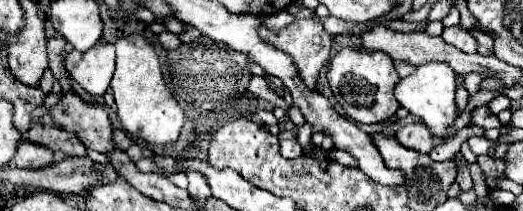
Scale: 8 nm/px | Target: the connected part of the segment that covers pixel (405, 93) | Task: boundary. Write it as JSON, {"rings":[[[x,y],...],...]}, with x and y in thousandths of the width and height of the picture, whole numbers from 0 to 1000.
{"rings":[[[815,299],[795,318],[795,336],[769,374],[757,422],[753,450],[765,479],[769,507],[776,507],[788,545],[803,555],[807,583],[834,640],[841,649],[841,678],[853,678],[860,649],[868,649],[876,621],[868,611],[872,564],[880,555],[880,517],[872,498],[872,393],[868,393],[872,346],[853,308],[853,299]]]}

